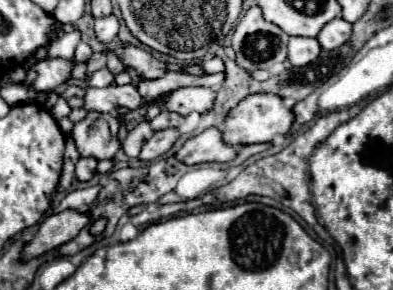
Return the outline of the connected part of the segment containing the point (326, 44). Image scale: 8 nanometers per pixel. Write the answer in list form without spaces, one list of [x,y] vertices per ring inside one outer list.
[[[341,17],[339,19],[333,19],[331,23],[327,23],[319,35],[317,35],[317,41],[321,43],[321,47],[325,51],[331,51],[331,49],[337,49],[341,47],[345,41],[349,41],[351,37],[351,23],[343,21]]]

